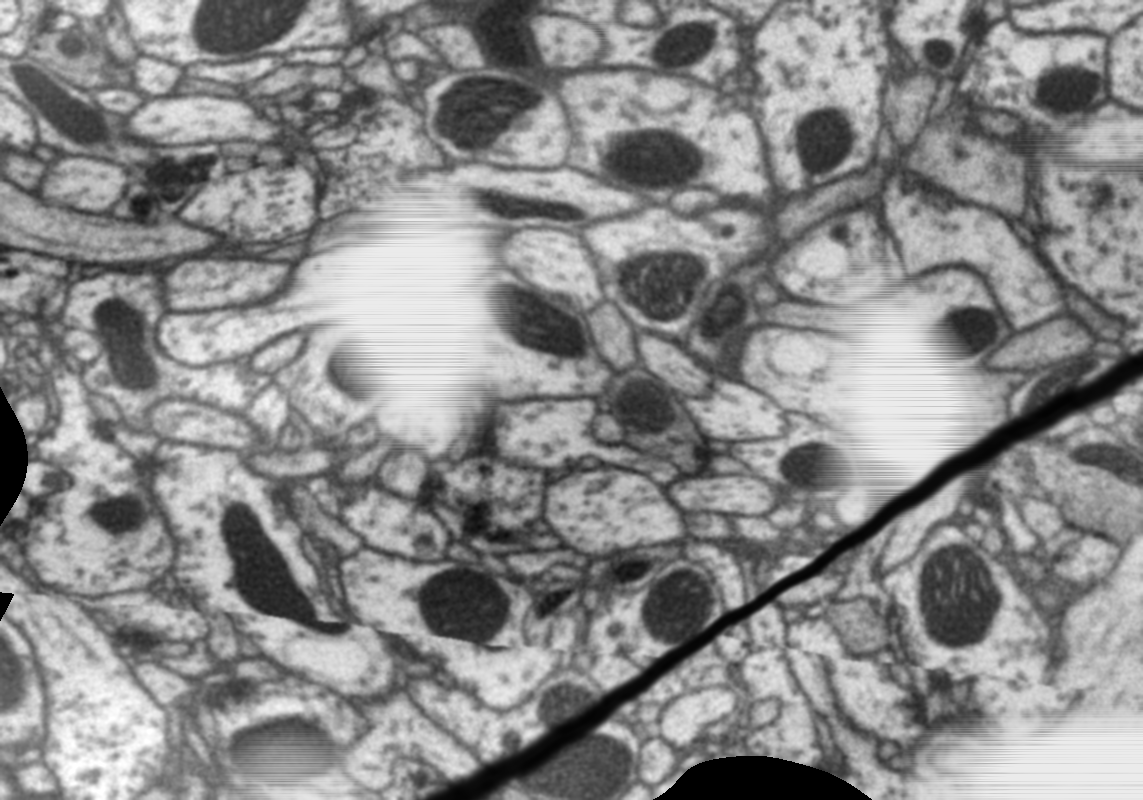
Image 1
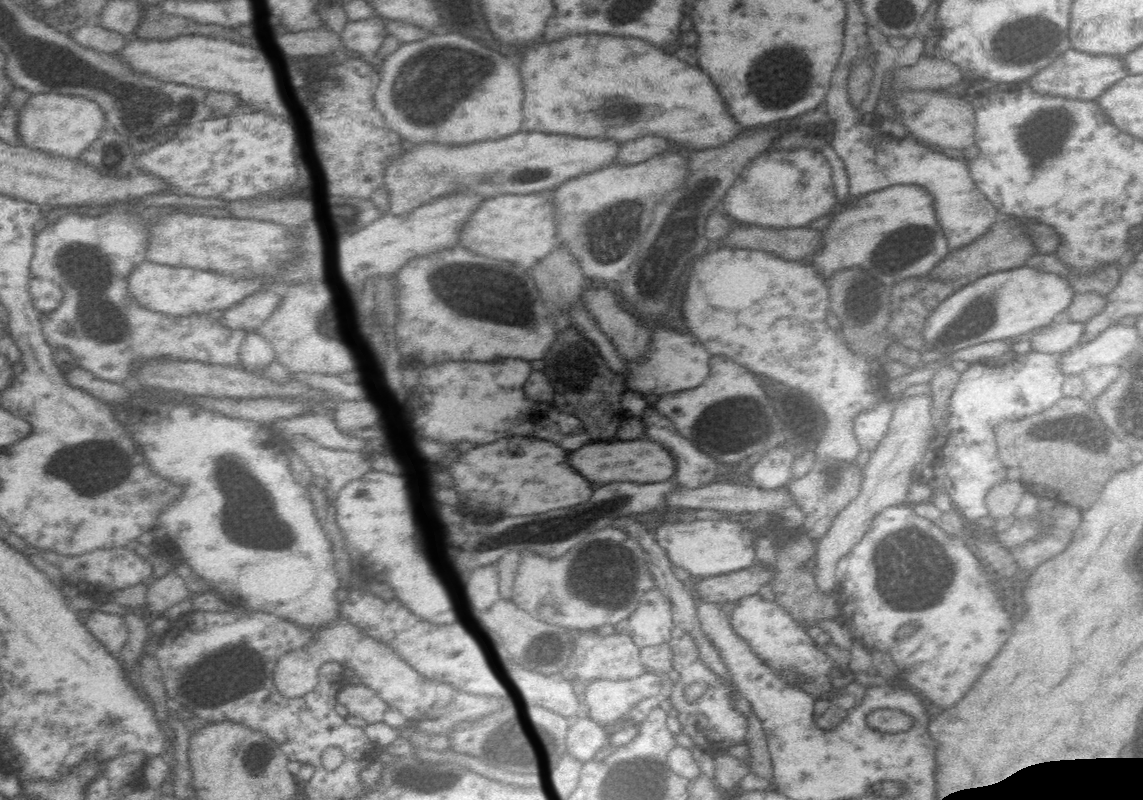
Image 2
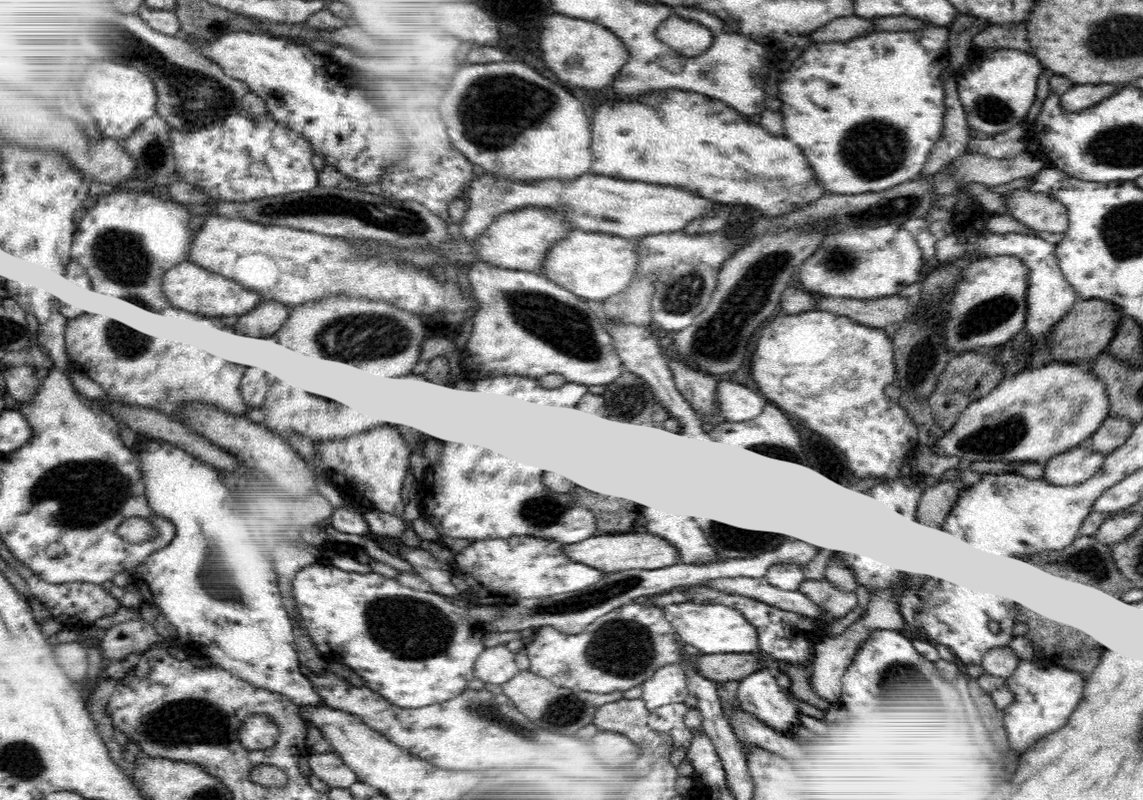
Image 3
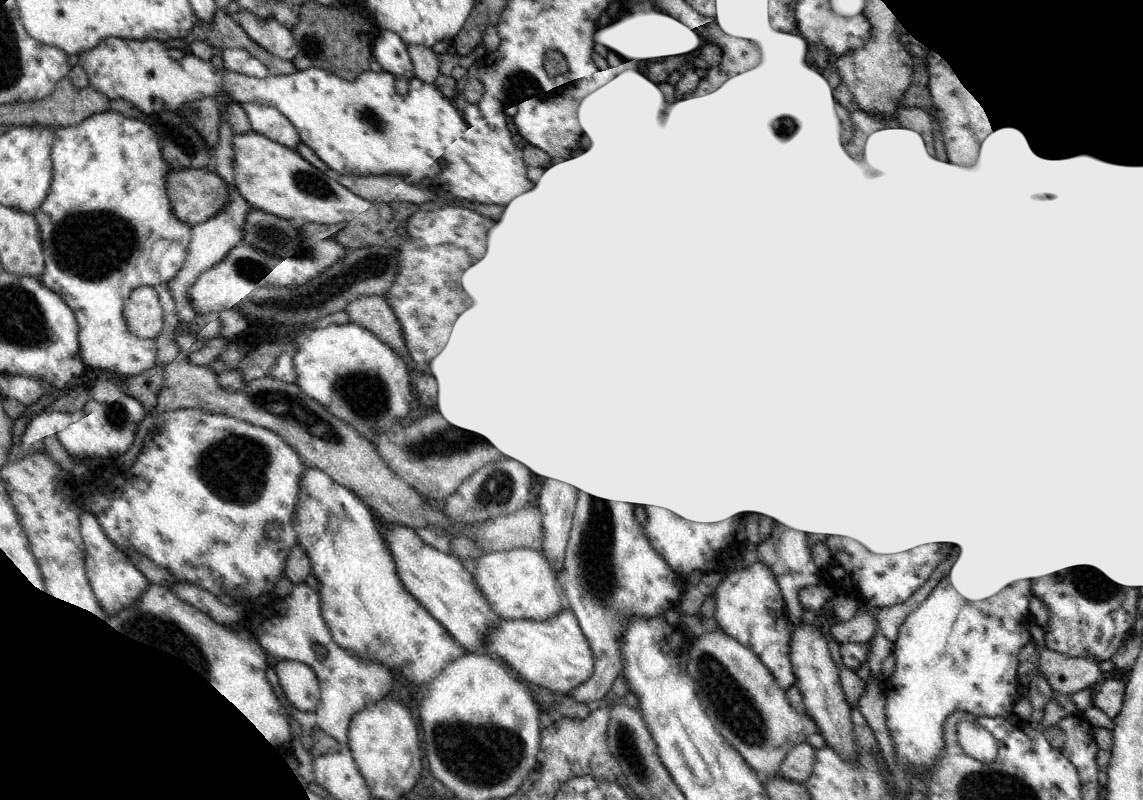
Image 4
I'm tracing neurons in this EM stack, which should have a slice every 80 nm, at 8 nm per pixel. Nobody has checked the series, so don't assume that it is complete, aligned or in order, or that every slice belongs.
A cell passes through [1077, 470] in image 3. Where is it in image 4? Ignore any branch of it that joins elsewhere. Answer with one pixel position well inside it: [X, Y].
[269, 121]

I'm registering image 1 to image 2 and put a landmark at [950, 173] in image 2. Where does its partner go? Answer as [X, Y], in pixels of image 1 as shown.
[1009, 248]

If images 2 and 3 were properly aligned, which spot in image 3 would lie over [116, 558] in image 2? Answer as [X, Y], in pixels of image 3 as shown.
[90, 589]

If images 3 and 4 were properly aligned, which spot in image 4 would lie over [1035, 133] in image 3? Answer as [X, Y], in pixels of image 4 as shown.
[69, 391]

